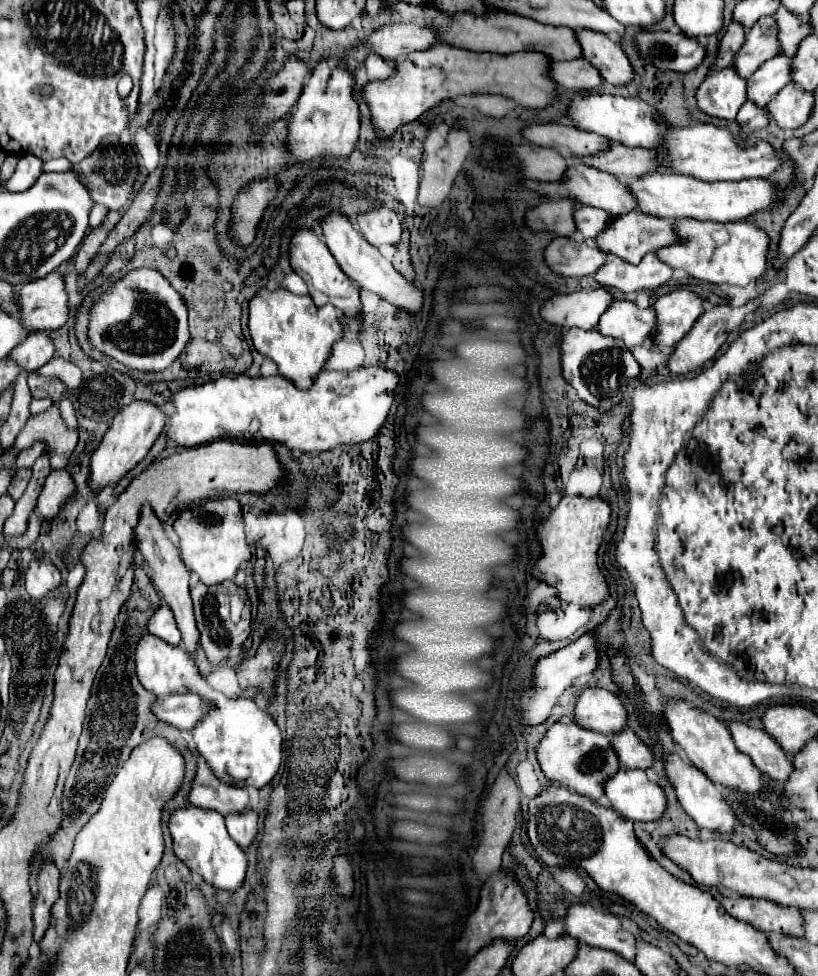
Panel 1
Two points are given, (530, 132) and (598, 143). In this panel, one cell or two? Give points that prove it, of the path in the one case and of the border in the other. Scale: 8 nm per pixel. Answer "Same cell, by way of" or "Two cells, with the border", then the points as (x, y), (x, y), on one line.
Same cell, by way of (593, 142)

